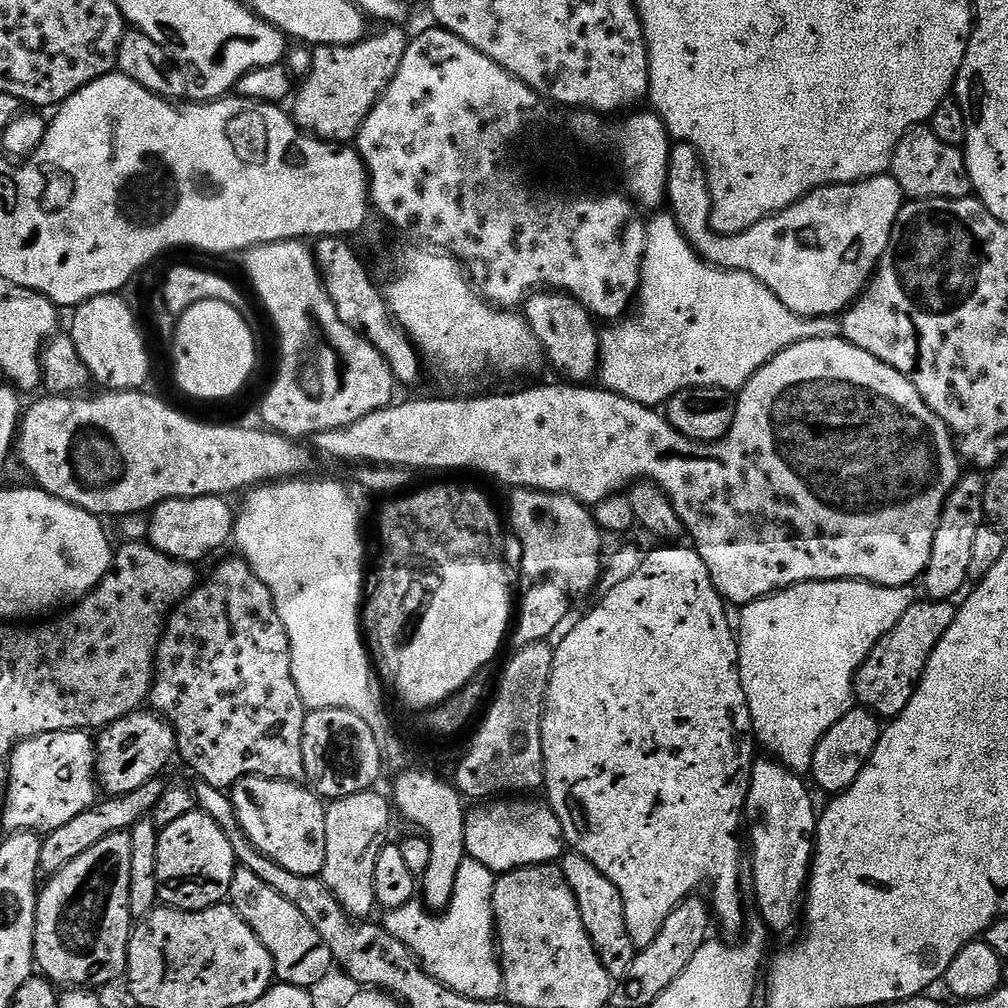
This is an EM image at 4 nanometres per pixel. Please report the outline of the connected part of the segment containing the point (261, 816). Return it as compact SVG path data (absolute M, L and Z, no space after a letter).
M247 776L232 785L230 795L242 830L250 838L253 846L262 854L266 854L266 858L274 858L278 866L286 866L290 874L320 876L323 873L326 862L326 818L324 817L326 804L311 787L291 780Z

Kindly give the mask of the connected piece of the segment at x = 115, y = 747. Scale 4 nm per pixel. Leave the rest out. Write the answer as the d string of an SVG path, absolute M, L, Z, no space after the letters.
M137 710L118 718L112 724L99 729L95 737L96 779L108 796L121 796L146 786L146 782L157 779L160 771L177 755L176 735L163 716L151 710Z

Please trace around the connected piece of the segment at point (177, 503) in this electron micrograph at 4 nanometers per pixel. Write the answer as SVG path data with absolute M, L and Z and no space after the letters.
M199 496L192 499L170 499L157 505L149 519L148 542L167 556L184 563L196 564L211 550L231 541L235 533L235 511L221 496Z

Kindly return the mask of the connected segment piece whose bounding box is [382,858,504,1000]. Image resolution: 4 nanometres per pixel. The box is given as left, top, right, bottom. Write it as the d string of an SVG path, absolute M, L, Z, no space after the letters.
M466 858L462 862L462 870L458 870L458 882L454 882L454 898L443 914L433 914L419 899L411 900L401 908L390 908L383 913L384 929L398 942L402 942L420 960L438 982L445 984L450 990L475 1000L494 1000L504 990L504 970L500 966L498 945L496 943L496 919L492 909L496 876L482 862Z

